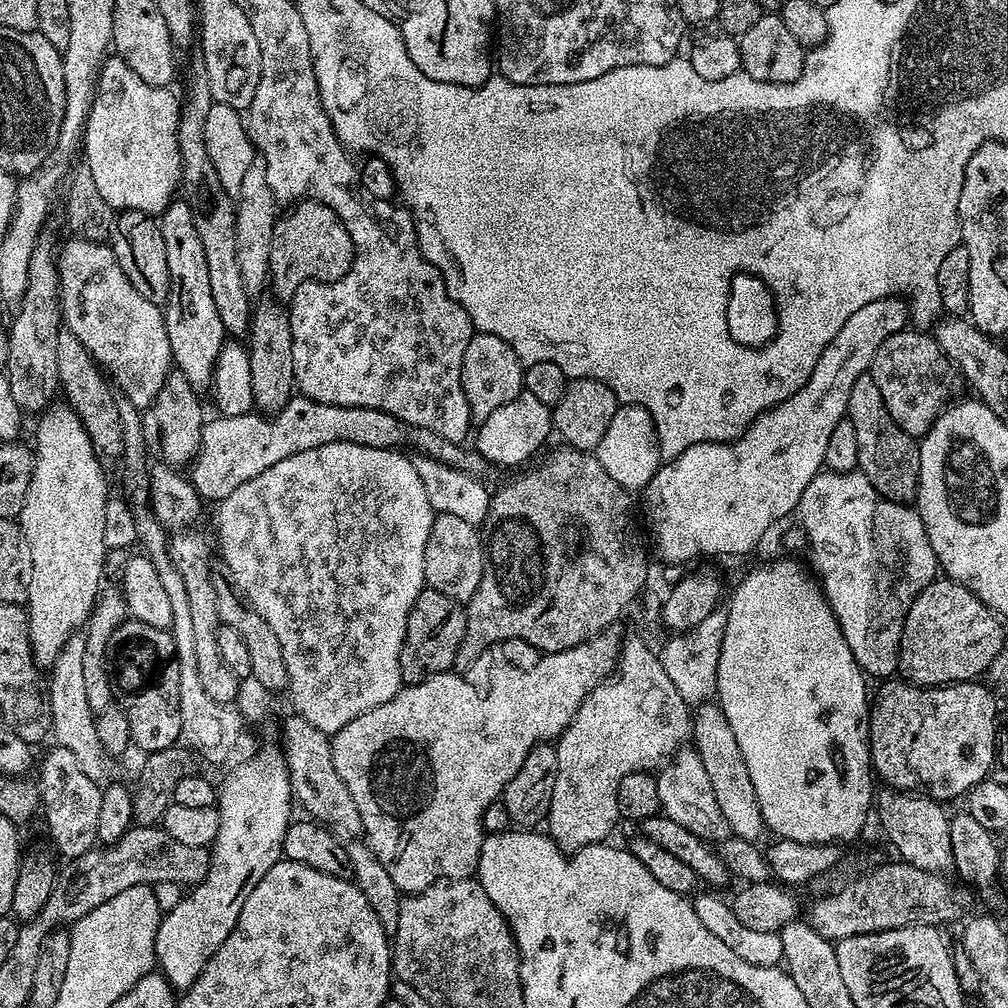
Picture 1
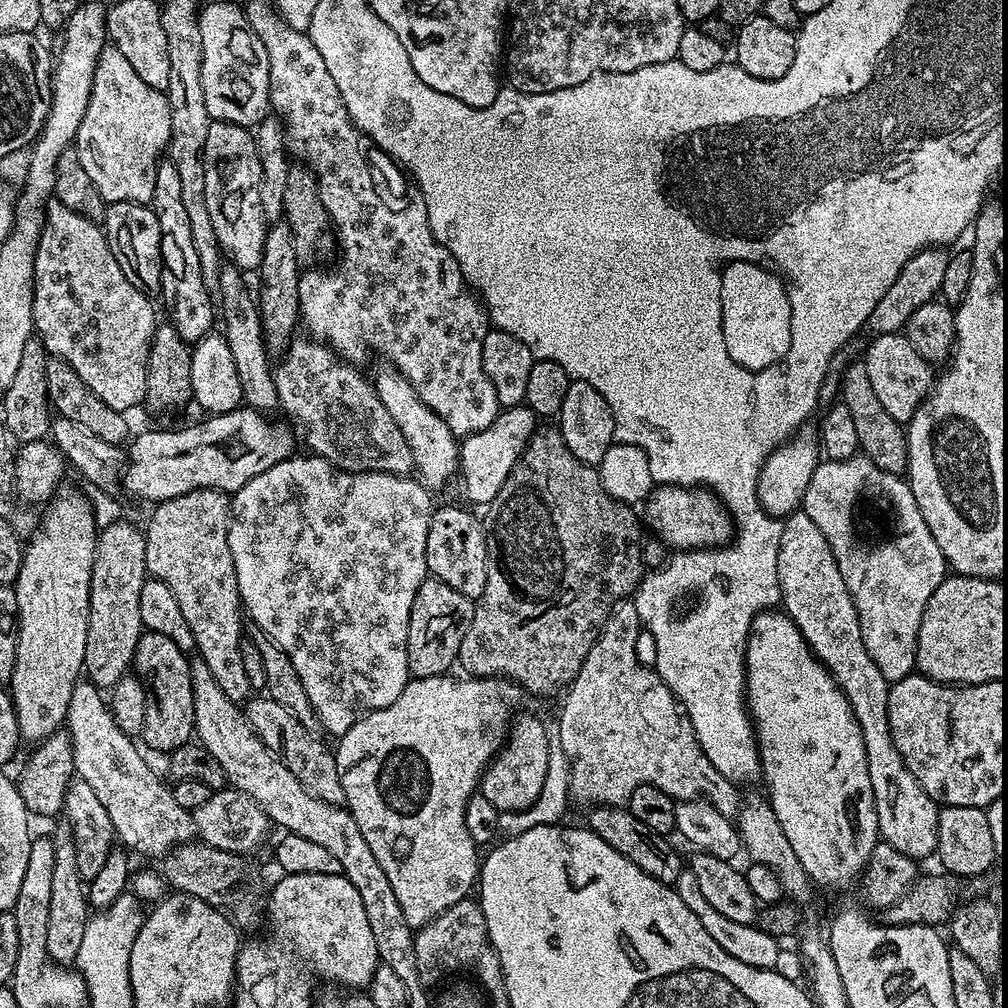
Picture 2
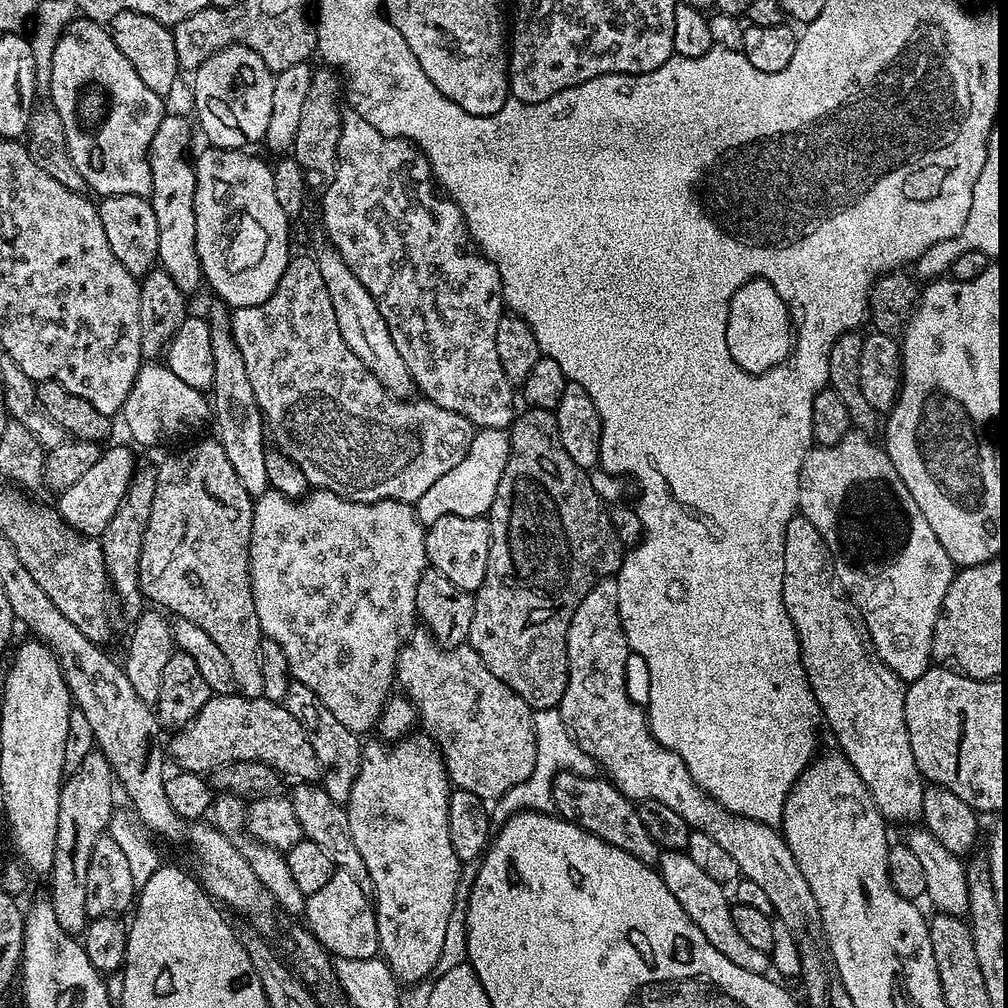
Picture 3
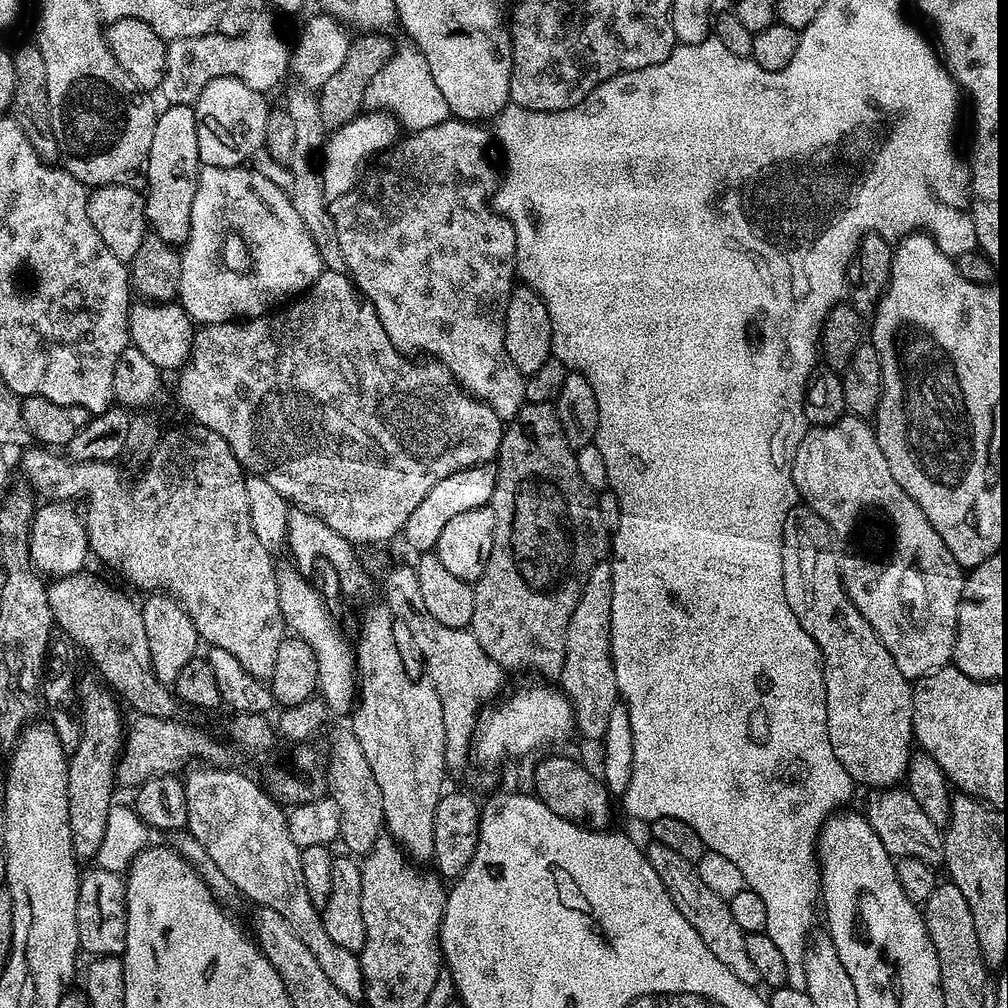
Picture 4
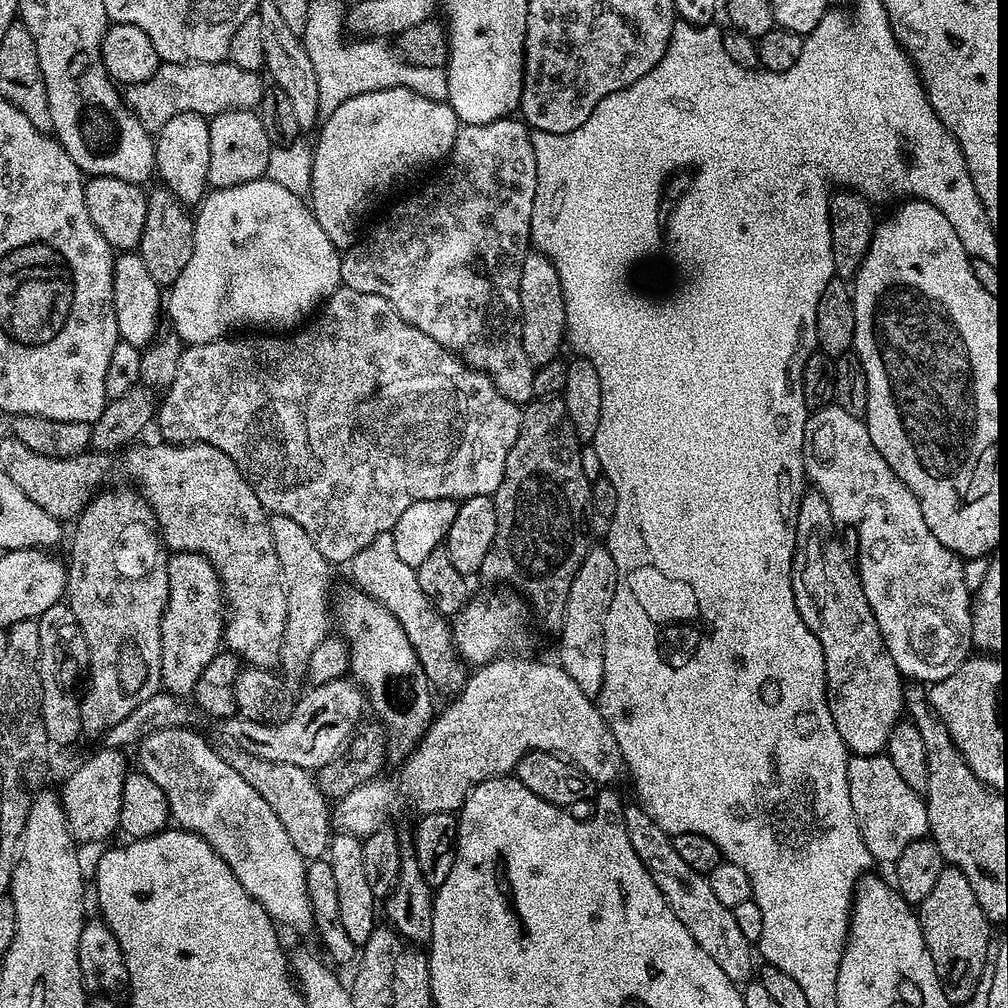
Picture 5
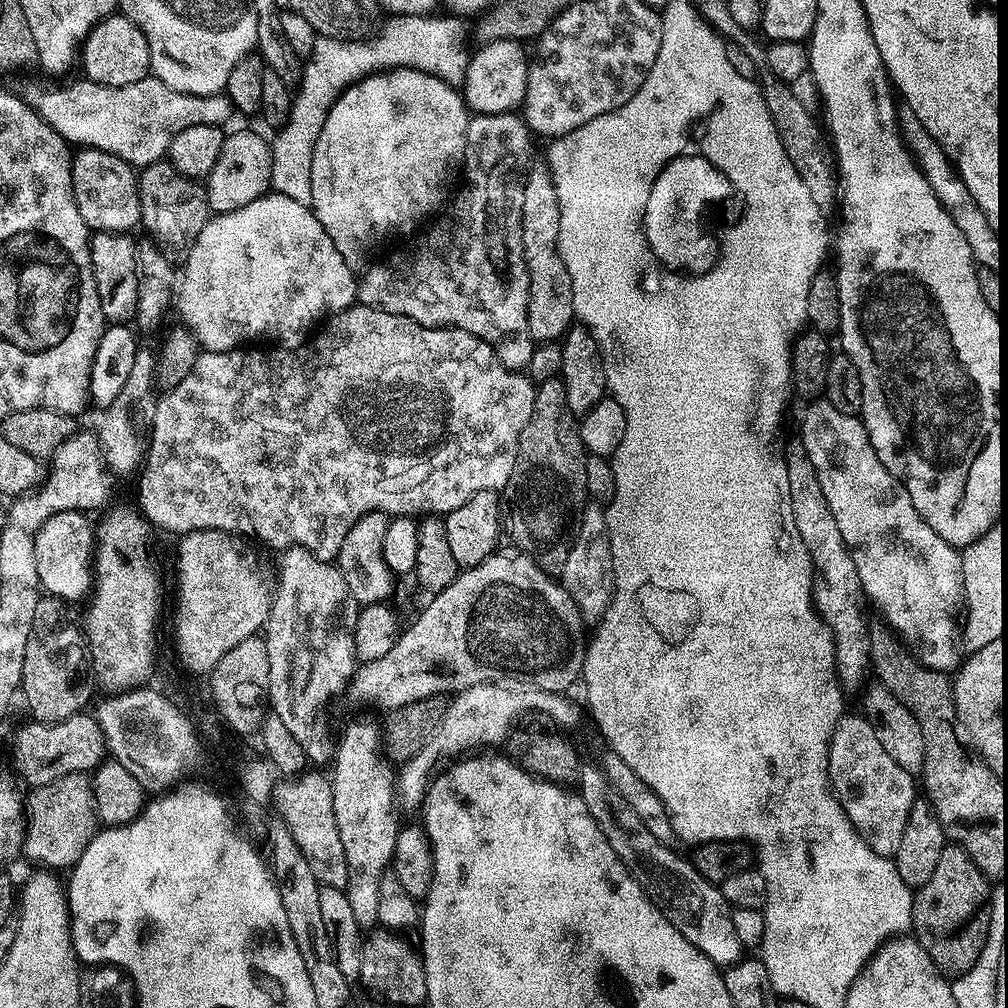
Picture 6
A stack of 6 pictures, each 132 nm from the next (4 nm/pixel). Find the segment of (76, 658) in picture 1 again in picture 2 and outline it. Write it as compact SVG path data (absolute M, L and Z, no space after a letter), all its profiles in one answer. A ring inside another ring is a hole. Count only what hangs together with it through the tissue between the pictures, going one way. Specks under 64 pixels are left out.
M91 682L76 683L70 694L66 731L72 739L75 775L98 794L106 814L110 814L113 833L125 849L163 857L193 839L193 815L174 802L171 787L152 773L151 766L136 749L137 741L118 730L109 701L100 696L101 689Z

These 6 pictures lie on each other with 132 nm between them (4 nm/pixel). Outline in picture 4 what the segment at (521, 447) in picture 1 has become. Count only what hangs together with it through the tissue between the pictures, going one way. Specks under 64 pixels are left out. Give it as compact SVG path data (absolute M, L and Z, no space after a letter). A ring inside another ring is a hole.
M480 464L477 468L458 470L458 474L450 474L450 478L442 478L422 502L410 514L410 518L402 529L402 540L405 540L416 554L431 552L438 542L438 534L446 527L446 522L454 518L454 514L466 514L466 510L483 508L491 505L494 486L496 485L496 469L488 464Z

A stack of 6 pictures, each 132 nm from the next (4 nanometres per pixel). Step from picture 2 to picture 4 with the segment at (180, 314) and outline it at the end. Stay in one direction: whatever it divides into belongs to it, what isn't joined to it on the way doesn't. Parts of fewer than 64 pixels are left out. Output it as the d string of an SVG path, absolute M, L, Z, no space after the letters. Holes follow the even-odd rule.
M191 104L167 105L156 118L146 165L148 192L144 196L148 227L155 236L162 238L162 242L173 246L188 243L190 206L194 206L196 179L200 176L201 167L195 107Z

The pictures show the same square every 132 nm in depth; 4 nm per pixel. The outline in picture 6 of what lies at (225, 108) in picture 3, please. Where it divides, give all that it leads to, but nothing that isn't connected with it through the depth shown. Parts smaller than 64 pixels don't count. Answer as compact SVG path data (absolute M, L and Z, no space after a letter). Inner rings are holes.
M231 132L225 135L218 162L206 178L208 206L213 213L238 210L260 196L270 188L270 144L256 132Z

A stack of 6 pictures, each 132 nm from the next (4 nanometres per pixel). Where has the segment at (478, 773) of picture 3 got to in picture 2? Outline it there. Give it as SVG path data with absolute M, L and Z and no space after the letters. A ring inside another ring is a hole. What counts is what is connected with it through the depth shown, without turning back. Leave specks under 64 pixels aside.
M519 716L511 721L500 751L480 777L479 795L490 798L500 813L530 807L542 792L546 781L552 736L538 717Z

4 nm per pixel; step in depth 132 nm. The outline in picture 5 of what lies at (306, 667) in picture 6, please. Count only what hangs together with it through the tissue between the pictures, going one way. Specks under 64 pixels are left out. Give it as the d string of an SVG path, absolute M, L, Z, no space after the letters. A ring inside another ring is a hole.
M273 515L270 520L274 550L278 554L280 569L284 575L286 590L286 630L284 644L280 648L279 667L284 667L283 675L296 676L305 671L310 654L318 642L330 632L330 592L328 596L329 561L314 546L310 534L289 516Z

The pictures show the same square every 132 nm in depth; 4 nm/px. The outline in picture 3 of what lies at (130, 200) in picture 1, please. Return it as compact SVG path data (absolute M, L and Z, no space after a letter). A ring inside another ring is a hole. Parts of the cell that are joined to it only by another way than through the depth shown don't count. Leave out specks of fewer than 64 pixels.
M87 18L70 21L54 49L53 70L46 90L52 94L51 107L56 109L58 118L62 118L70 158L74 158L74 166L78 166L85 185L93 188L100 198L122 194L151 197L148 151L150 138L154 138L154 130L158 130L158 122L162 122L166 114L165 101L138 78L134 66L130 66L122 50L118 50L111 31L101 21Z

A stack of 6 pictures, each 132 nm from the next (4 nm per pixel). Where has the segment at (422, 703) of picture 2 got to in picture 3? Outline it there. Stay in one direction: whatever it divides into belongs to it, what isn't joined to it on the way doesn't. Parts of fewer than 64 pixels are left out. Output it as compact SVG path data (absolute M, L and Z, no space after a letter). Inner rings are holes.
M416 735L391 746L384 742L367 745L346 805L350 838L366 862L367 883L374 897L379 955L404 986L433 975L462 865L450 842L450 781L444 757L427 735Z

